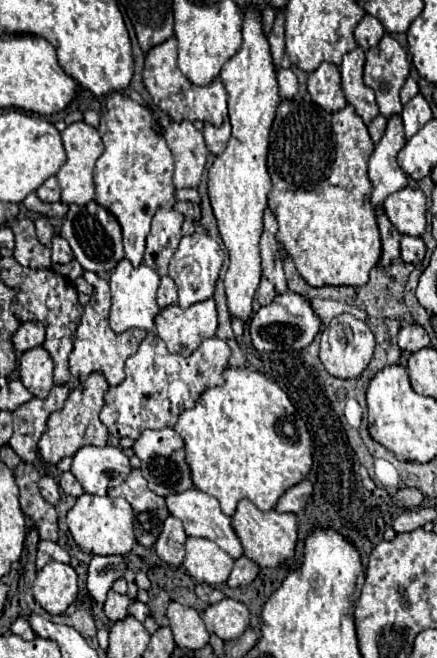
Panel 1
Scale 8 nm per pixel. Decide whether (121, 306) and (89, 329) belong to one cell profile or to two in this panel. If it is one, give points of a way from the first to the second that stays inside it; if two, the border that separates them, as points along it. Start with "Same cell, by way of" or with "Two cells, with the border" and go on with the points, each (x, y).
Two cells, with the border (109, 281), (111, 290), (110, 328), (116, 334), (133, 329), (143, 330), (147, 333)

